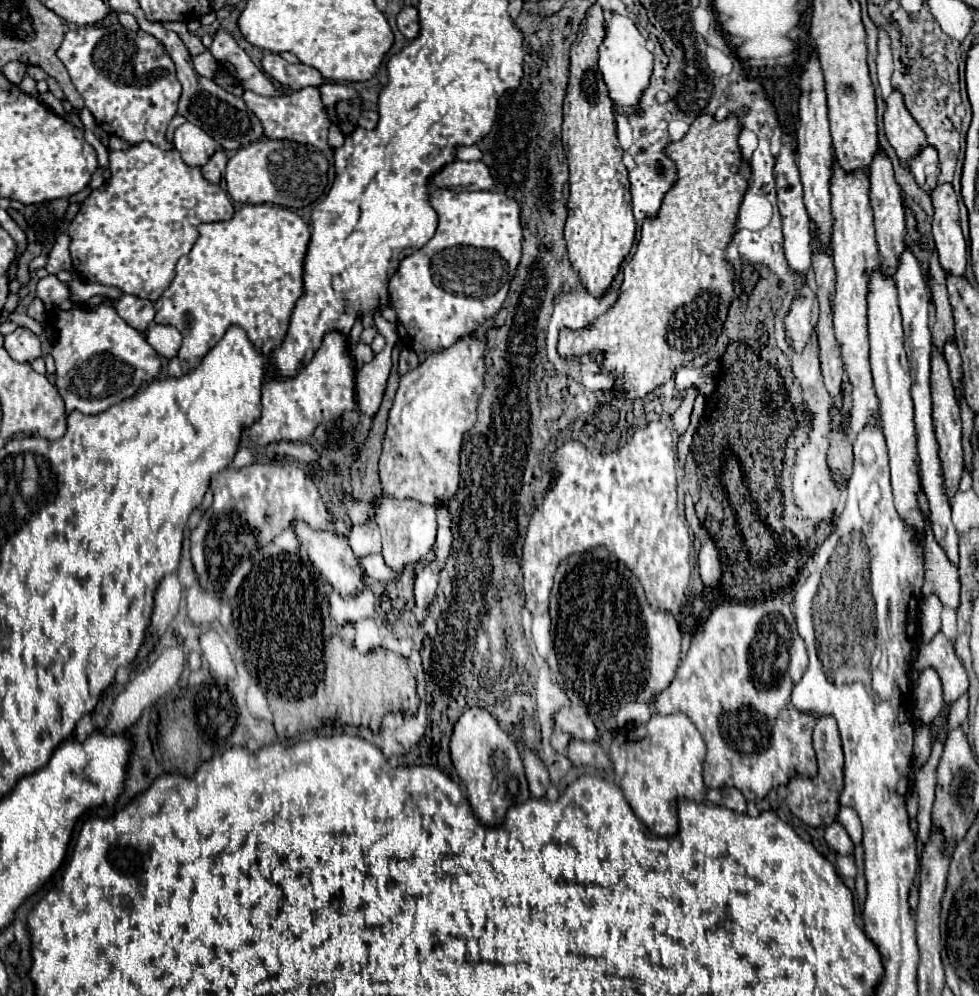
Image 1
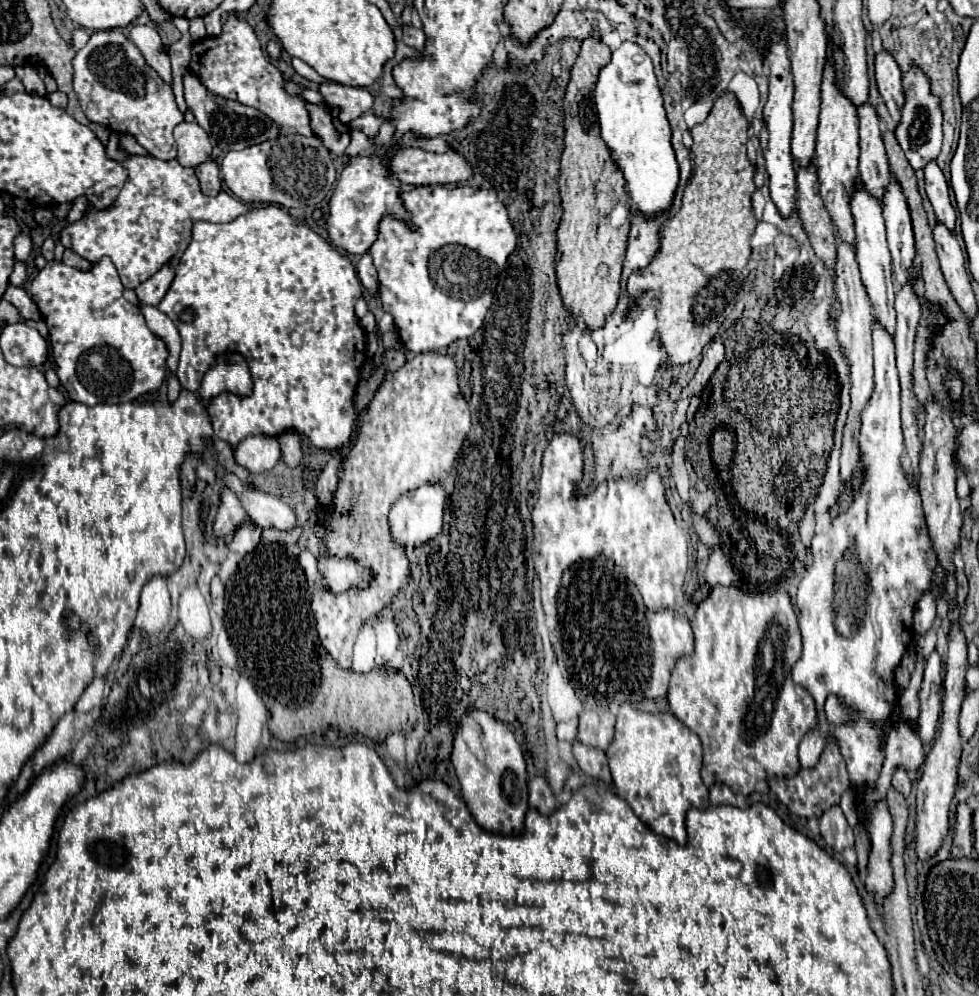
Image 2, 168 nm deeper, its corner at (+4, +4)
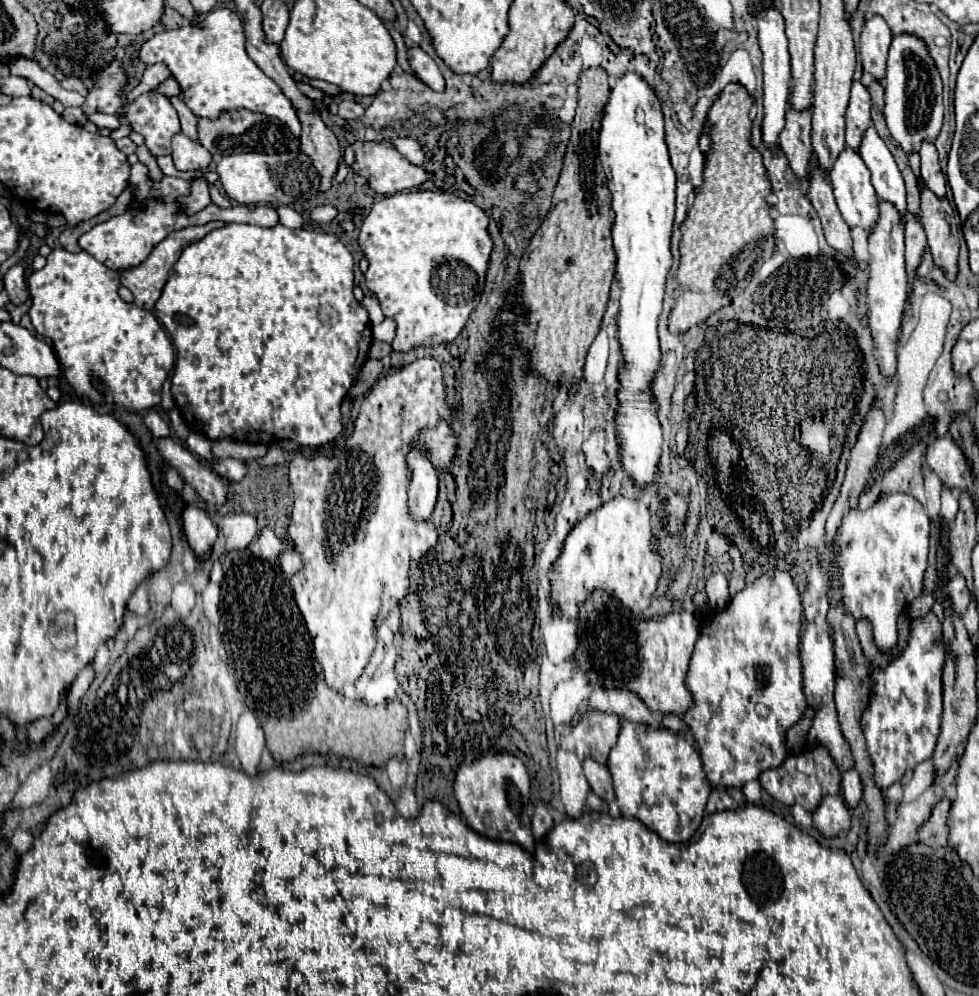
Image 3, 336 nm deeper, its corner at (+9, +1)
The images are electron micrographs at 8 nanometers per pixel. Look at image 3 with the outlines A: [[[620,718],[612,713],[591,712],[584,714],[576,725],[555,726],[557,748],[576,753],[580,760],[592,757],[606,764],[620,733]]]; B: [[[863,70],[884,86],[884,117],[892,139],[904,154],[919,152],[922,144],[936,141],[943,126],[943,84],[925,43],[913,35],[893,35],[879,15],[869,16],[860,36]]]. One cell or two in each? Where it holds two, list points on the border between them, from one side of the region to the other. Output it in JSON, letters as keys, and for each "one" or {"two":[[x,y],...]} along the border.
{"A":"one","B":{"two":[[893,35],[887,52],[886,69],[882,82]]}}

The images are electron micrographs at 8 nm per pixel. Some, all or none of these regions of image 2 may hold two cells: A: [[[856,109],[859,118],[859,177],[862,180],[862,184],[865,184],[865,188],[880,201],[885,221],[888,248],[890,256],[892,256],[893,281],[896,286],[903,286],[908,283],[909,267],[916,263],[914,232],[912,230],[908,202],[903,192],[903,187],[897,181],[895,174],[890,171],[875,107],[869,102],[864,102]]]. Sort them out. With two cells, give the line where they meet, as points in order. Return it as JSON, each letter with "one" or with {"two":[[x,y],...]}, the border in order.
{"A":{"two":[[890,171],[889,182],[884,188],[880,200]]}}

